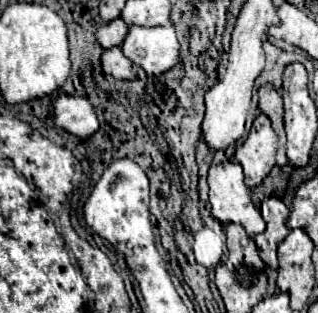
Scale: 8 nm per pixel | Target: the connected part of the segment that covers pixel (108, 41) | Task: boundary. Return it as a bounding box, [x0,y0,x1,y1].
[95,18,127,50]

